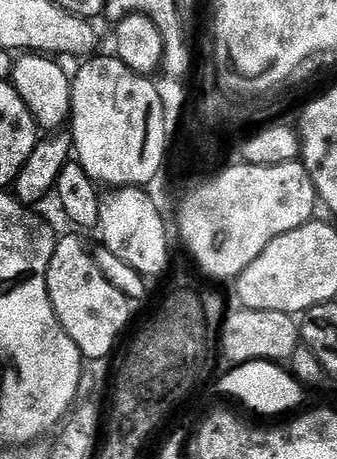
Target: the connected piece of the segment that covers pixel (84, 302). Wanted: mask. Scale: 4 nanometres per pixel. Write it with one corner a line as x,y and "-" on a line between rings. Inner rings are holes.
60,235
56,239
53,258
47,267
47,289
61,326
69,338
73,338
80,354
88,361
105,359
114,350
119,335
126,330
127,323
131,320
133,304
125,298
125,294
121,294
121,290
117,290
117,286
113,286
113,282
109,282
109,278
105,278
105,274
101,274
101,266
97,266
92,249
87,249
87,244
81,237

